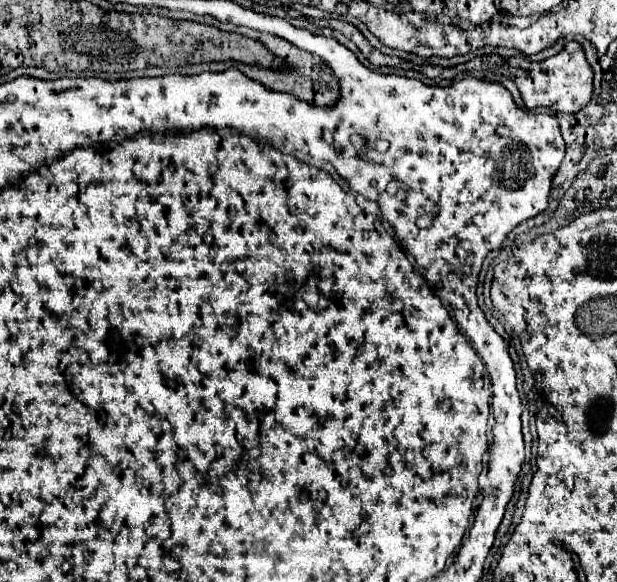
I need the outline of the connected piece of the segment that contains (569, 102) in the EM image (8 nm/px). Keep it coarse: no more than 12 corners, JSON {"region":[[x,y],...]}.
{"region":[[568,42],[532,80],[478,56],[468,72],[510,78],[526,108],[572,114],[590,102],[592,68]]}

